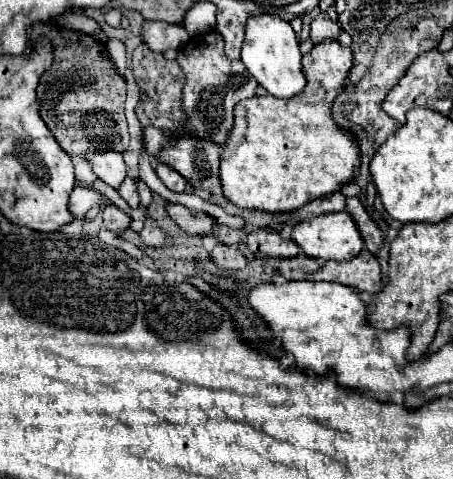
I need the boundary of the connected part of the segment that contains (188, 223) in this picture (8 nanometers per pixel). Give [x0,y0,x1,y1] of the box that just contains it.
[167,203,215,235]

